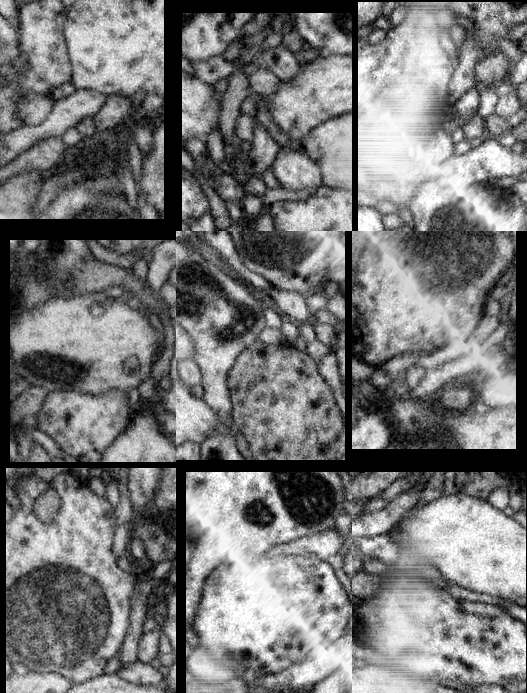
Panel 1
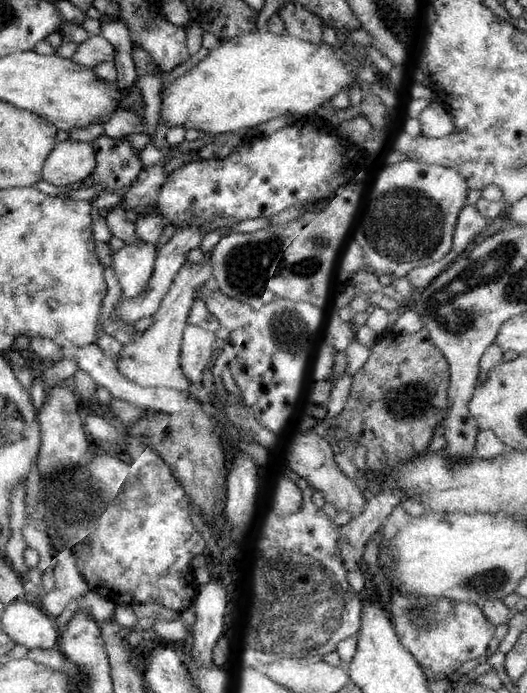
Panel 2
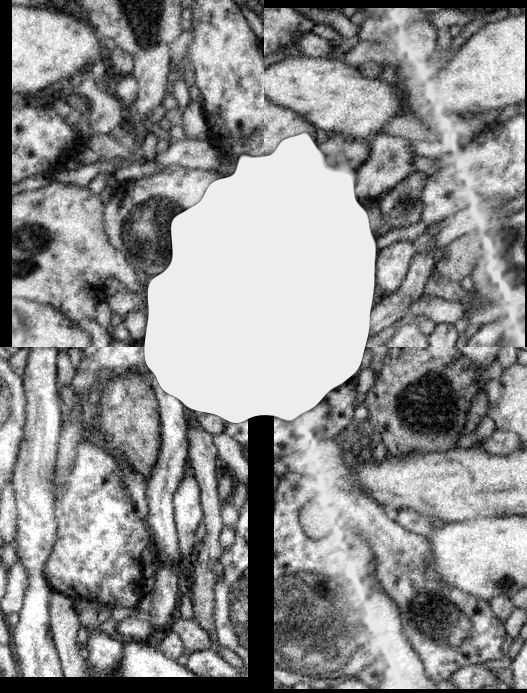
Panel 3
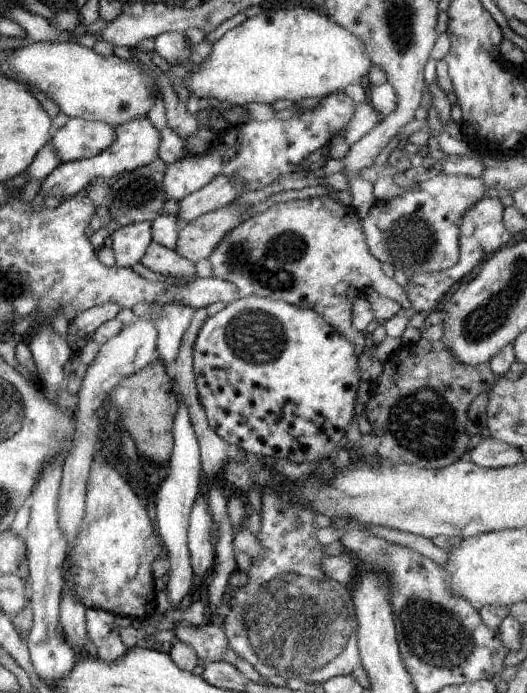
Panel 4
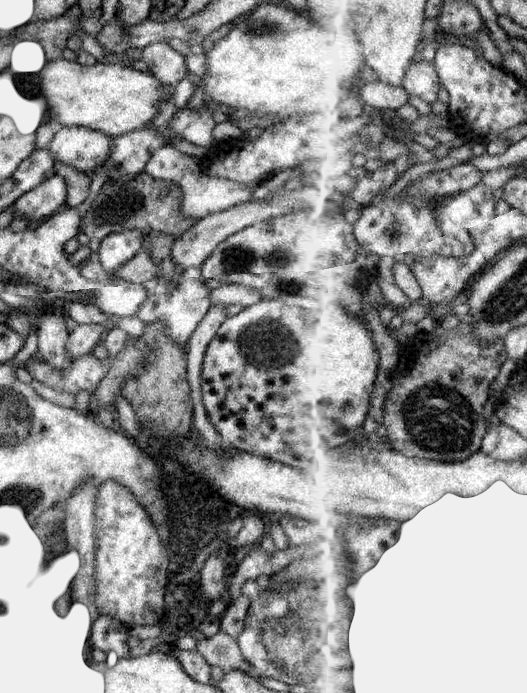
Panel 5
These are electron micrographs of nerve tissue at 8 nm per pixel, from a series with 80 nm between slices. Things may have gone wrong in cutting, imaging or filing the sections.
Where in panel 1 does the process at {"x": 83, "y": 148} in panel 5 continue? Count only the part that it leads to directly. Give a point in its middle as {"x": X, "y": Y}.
{"x": 294, "y": 171}

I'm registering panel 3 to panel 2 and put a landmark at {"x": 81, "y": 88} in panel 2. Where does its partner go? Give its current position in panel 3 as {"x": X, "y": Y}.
{"x": 342, "y": 91}

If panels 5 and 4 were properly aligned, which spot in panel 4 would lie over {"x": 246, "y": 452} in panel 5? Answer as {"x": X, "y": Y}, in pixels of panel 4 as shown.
{"x": 234, "y": 445}

